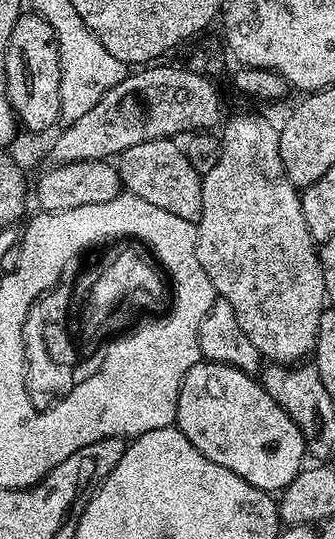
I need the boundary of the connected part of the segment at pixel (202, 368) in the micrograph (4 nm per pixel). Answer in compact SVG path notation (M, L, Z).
M201 360L184 376L176 403L176 428L207 459L234 471L256 489L278 492L293 481L303 467L307 450L302 432L293 419L271 398L269 392L252 374L239 371L229 364Z

